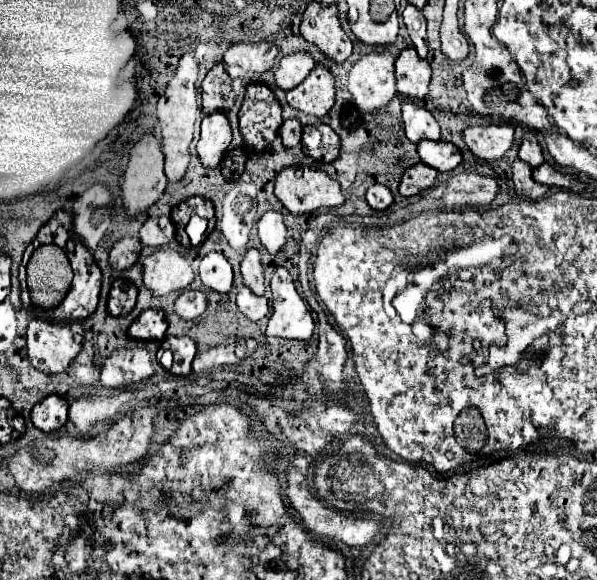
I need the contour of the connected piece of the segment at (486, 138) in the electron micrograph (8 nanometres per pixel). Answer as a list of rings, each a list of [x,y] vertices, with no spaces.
[[[468,126],[464,130],[464,142],[470,152],[482,160],[502,158],[514,144],[514,128],[502,126]]]

